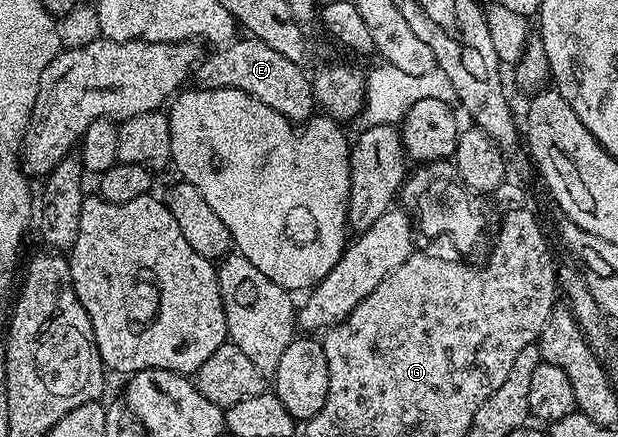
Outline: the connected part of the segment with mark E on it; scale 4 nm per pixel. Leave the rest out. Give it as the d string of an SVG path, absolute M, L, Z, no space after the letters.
M239 36L212 50L215 51L208 58L206 55L199 65L194 67L193 82L196 87L205 90L213 88L244 90L249 96L261 100L261 104L277 111L286 108L285 99L290 99L292 95L297 98L304 98L307 95L307 85L310 81L309 74L303 71L304 67L289 60L289 56L281 56L281 52L269 48L269 44L261 40Z

